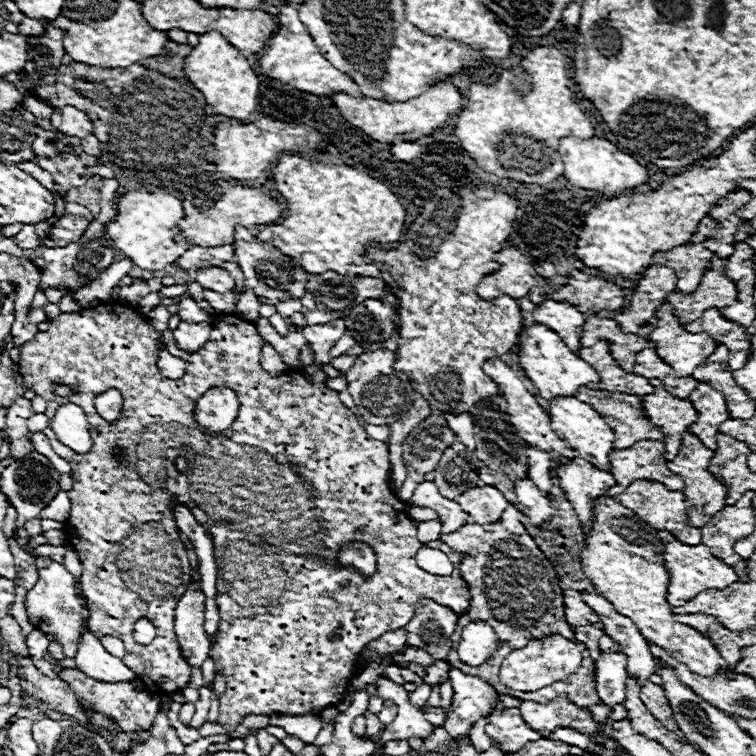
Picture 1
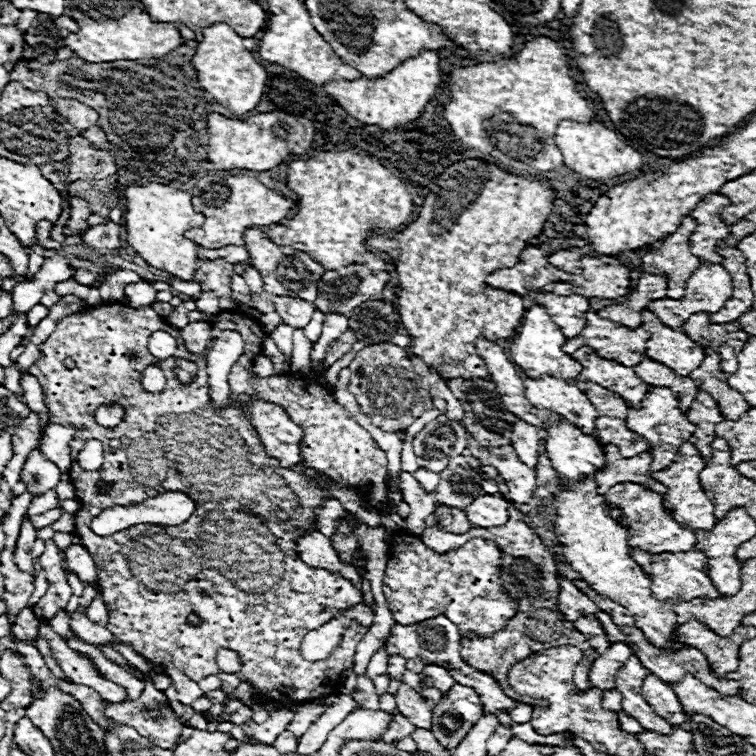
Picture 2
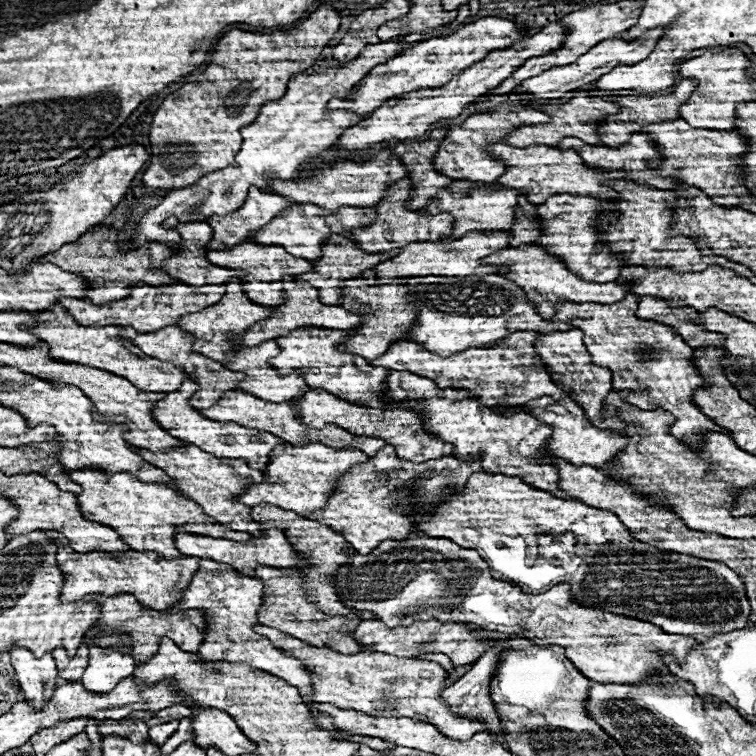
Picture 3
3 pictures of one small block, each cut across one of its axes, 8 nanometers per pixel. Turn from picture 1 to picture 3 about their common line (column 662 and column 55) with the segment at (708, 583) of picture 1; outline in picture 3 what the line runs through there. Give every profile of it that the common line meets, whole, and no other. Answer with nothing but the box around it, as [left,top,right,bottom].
[46,532,198,610]

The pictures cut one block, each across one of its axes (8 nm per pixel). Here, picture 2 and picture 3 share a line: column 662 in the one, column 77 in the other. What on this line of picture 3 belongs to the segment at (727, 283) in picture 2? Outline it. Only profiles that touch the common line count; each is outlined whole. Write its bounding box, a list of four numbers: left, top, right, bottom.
[60,284,224,332]

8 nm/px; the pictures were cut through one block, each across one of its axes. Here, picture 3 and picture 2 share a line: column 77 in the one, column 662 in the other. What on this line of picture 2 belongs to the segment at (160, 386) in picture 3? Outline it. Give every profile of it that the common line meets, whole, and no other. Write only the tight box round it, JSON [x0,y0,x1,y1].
[642,312,704,376]

